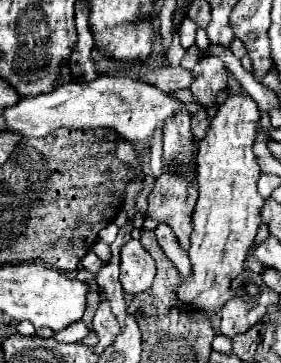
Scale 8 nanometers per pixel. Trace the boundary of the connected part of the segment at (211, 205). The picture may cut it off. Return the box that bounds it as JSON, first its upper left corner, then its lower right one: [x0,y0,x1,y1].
[177,88,265,310]

